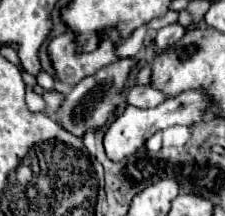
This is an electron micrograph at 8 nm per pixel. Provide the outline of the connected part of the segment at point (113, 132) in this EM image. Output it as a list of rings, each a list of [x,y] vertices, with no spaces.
[[[183,92],[171,100],[165,100],[163,104],[155,106],[155,108],[147,108],[147,110],[137,110],[133,106],[127,106],[123,110],[121,116],[117,116],[105,130],[105,138],[103,138],[103,146],[107,152],[107,158],[113,162],[121,162],[123,158],[131,156],[137,148],[141,148],[145,144],[147,138],[151,138],[155,132],[165,130],[169,126],[175,124],[193,124],[197,120],[203,120],[203,112],[207,110],[207,98],[203,92]]]

